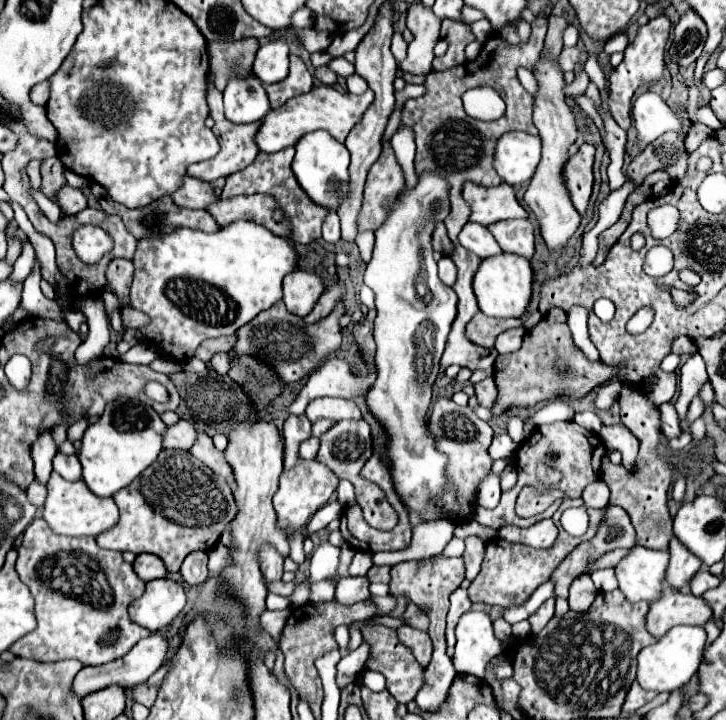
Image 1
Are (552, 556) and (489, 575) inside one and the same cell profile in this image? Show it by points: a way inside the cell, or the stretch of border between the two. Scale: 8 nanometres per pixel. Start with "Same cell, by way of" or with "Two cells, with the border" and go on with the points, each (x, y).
Same cell, by way of (490, 576)

